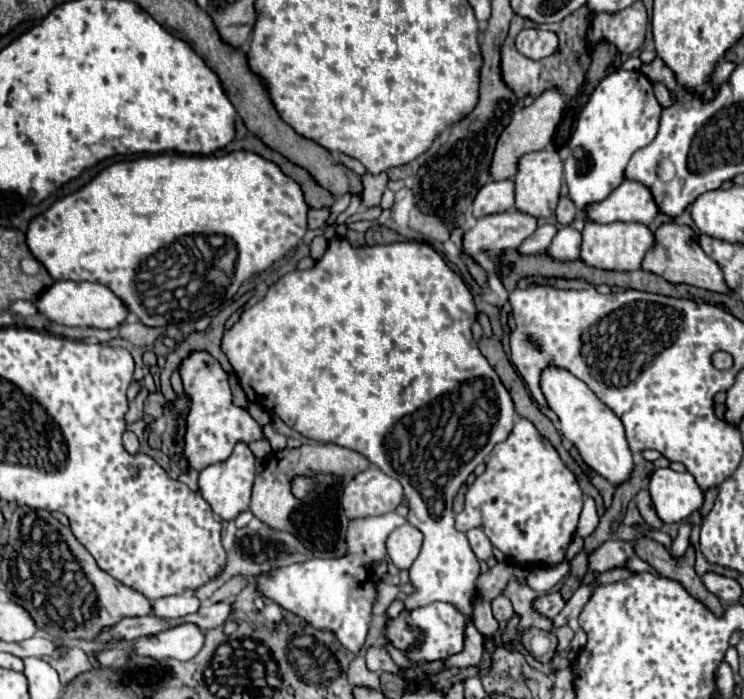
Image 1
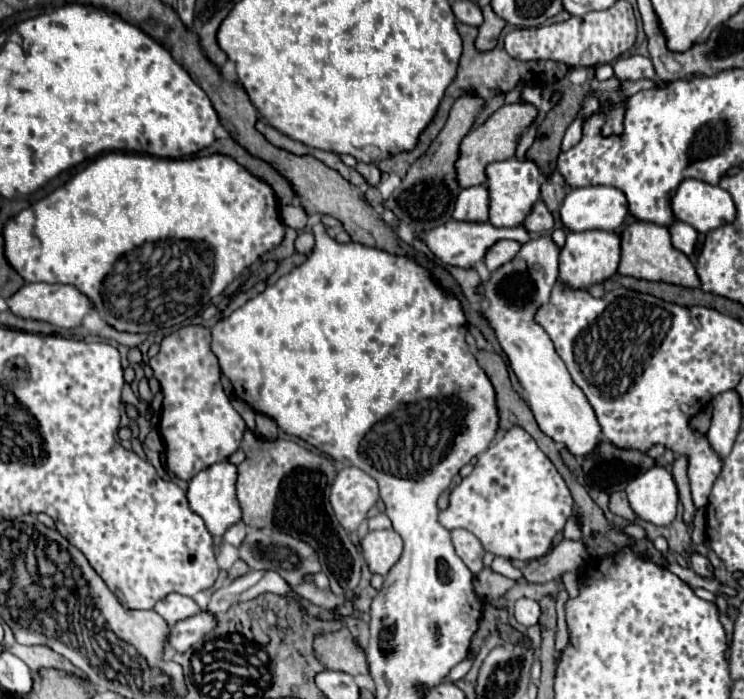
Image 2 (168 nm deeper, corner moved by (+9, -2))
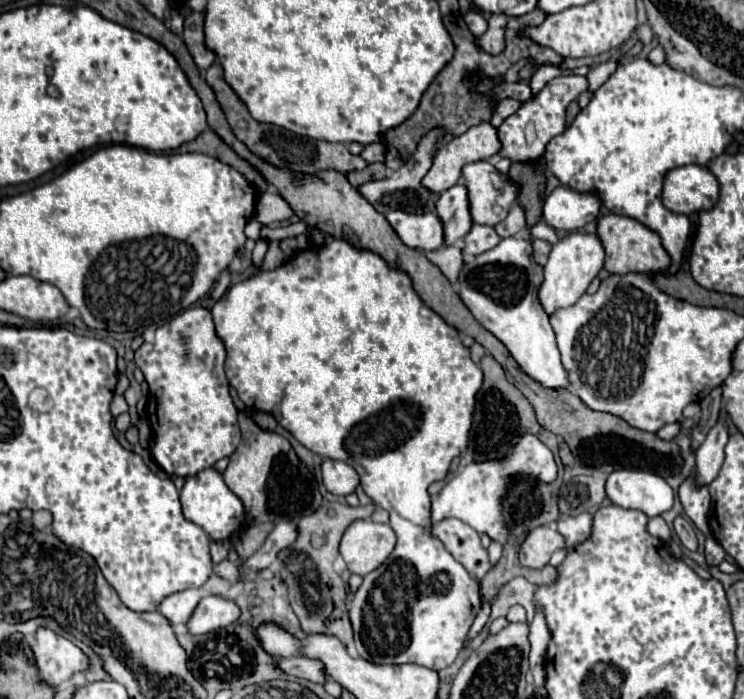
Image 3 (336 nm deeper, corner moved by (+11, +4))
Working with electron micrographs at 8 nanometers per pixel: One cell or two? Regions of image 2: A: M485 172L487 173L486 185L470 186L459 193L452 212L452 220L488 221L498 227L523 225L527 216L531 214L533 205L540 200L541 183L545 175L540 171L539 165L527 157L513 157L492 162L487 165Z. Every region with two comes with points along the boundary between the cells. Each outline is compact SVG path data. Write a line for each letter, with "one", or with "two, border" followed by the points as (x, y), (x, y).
A: two, border (486, 184), (489, 194), (488, 221)

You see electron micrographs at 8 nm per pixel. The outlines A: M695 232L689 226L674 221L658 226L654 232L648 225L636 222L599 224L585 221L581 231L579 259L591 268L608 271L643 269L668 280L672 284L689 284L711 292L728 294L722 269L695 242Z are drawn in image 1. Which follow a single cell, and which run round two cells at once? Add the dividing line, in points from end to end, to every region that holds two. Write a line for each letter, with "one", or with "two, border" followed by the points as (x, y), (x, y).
A: two, border (653, 232), (654, 243), (643, 256), (640, 263), (641, 268)

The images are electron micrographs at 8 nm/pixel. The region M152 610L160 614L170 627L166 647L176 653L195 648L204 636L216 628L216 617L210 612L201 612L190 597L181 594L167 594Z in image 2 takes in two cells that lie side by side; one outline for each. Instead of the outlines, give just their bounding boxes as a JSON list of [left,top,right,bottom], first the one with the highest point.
[[152,593,200,627],[166,611,216,653]]

